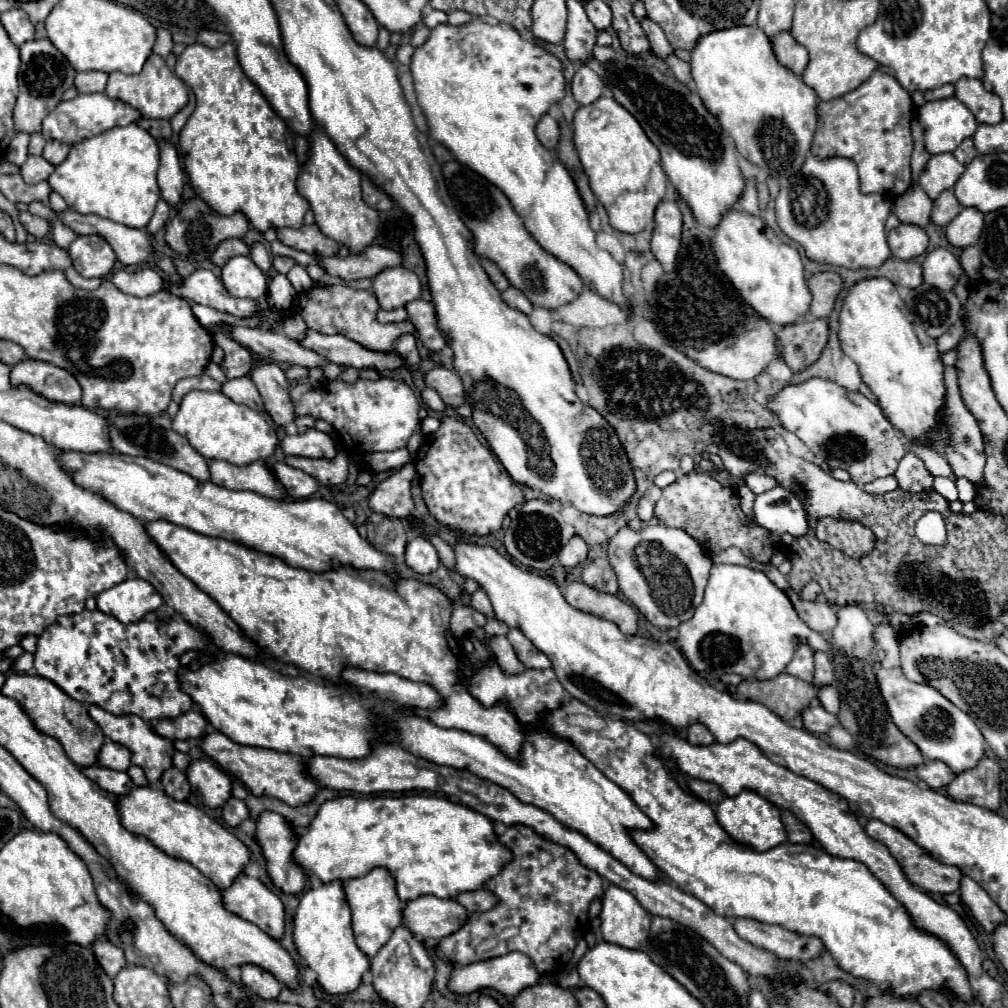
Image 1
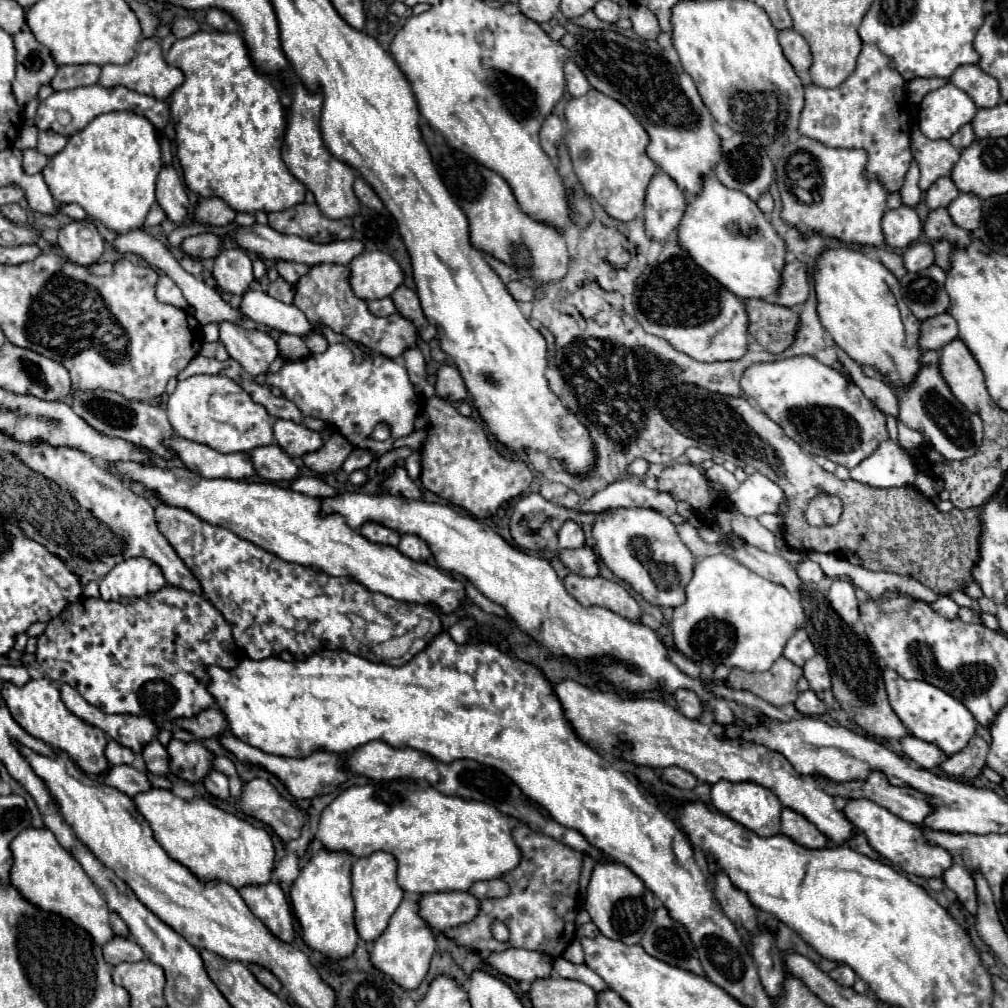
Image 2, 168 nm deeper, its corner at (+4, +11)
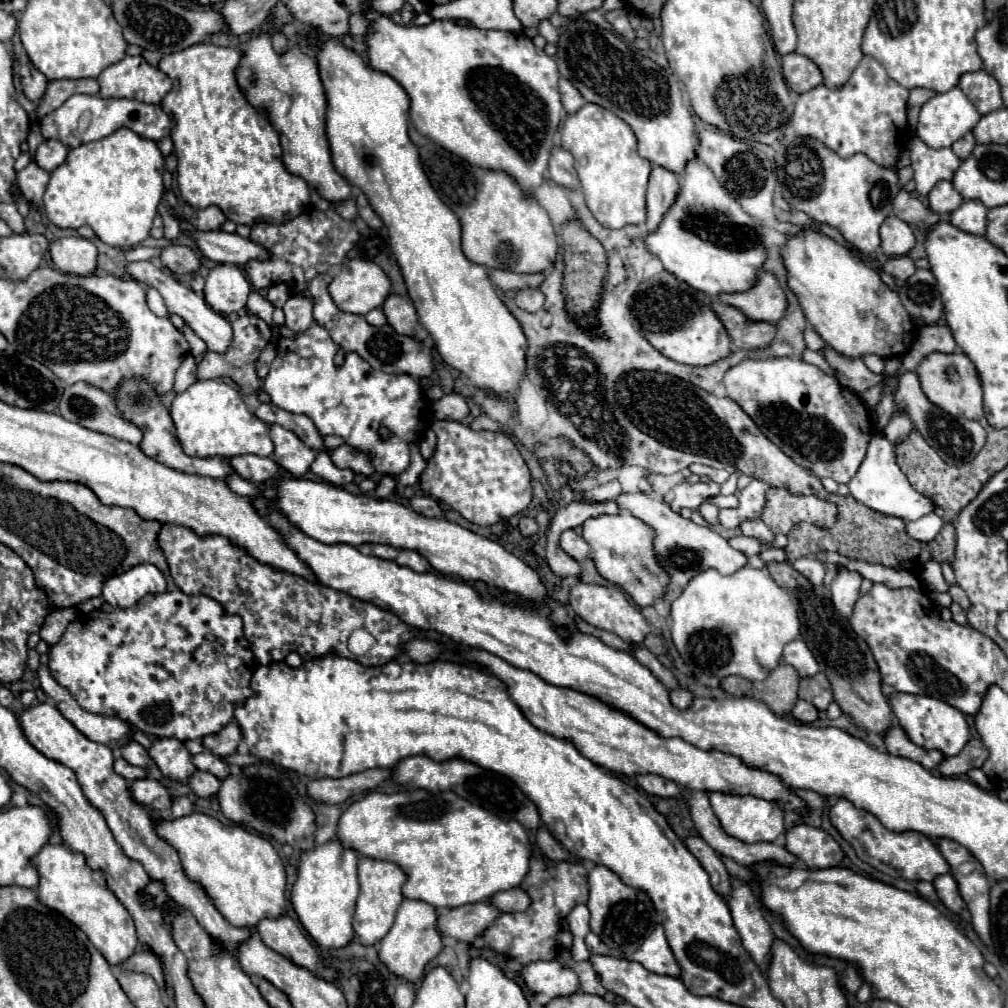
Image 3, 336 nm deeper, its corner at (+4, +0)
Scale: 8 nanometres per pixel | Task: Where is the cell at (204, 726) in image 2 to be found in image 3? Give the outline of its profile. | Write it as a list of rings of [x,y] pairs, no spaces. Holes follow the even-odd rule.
[[[230,722],[228,726],[224,726],[218,734],[212,734],[212,736],[204,736],[202,744],[212,750],[216,756],[230,756],[236,752],[238,744],[242,740],[242,730],[236,722]]]

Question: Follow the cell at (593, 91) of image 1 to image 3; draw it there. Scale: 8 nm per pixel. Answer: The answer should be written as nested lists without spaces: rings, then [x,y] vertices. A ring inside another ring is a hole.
[[[560,78],[560,96],[562,96],[562,106],[568,114],[578,112],[586,104],[586,100],[580,96],[580,92],[574,88],[574,84],[564,78]]]

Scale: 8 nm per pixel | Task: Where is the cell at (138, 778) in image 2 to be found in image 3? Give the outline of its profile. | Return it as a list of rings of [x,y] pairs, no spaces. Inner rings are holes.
[[[154,778],[134,780],[132,782],[132,796],[136,802],[140,802],[152,810],[168,812],[172,806],[172,796],[170,796],[168,788]]]

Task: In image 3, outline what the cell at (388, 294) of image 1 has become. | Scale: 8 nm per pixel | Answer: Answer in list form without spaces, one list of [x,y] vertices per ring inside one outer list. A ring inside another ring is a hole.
[[[348,260],[332,278],[328,292],[342,312],[368,314],[390,294],[390,278],[370,260]]]

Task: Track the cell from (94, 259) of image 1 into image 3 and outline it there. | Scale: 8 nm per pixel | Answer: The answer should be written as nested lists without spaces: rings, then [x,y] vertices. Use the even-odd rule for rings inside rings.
[[[68,236],[68,238],[56,240],[50,246],[50,260],[60,272],[88,276],[88,274],[96,272],[98,250],[86,238]]]

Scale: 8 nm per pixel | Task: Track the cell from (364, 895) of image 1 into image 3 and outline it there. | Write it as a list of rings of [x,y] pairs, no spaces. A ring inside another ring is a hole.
[[[362,856],[358,862],[358,882],[360,882],[360,896],[358,896],[356,914],[354,914],[354,932],[362,944],[372,946],[386,936],[386,932],[394,922],[396,910],[404,900],[402,886],[406,882],[406,874],[402,872],[400,866],[392,862]]]

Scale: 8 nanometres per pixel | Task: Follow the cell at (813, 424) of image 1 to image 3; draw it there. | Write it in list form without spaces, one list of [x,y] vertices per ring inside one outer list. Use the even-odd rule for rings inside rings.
[[[746,358],[728,368],[722,378],[728,398],[732,398],[762,430],[796,464],[810,470],[818,478],[832,478],[848,484],[858,472],[872,426],[868,410],[860,396],[844,388],[836,376],[822,372],[800,358]]]

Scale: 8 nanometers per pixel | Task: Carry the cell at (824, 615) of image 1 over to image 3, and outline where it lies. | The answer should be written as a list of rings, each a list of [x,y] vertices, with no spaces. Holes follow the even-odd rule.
[[[636,492],[636,494],[620,494],[616,498],[616,504],[620,510],[628,510],[642,522],[646,522],[654,530],[654,550],[656,550],[656,560],[658,564],[668,572],[668,588],[664,592],[664,602],[674,602],[680,592],[686,588],[686,584],[700,572],[708,568],[716,568],[722,574],[732,574],[738,568],[746,566],[748,560],[742,552],[734,550],[728,540],[724,540],[720,534],[706,526],[696,526],[692,520],[682,518],[678,512],[674,512],[668,502],[656,500],[646,492]]]

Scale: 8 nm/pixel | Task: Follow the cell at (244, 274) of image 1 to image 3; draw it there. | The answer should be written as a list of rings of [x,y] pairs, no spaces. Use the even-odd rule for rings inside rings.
[[[218,264],[210,270],[204,286],[204,298],[214,312],[232,314],[246,306],[250,282],[240,266]]]

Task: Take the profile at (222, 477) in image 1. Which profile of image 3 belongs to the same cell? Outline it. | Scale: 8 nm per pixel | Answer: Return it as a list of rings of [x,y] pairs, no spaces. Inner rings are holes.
[[[128,378],[122,380],[120,386],[116,388],[114,394],[114,404],[116,408],[122,412],[122,418],[130,424],[136,424],[142,430],[142,442],[138,444],[138,448],[150,456],[152,460],[174,468],[178,472],[188,472],[188,474],[198,474],[198,476],[210,476],[210,478],[224,478],[228,476],[228,472],[232,472],[228,460],[220,458],[220,456],[212,456],[212,458],[196,458],[196,456],[186,456],[182,452],[182,446],[176,438],[176,428],[172,422],[172,416],[168,412],[168,408],[162,404],[162,396],[154,390],[154,386],[146,380],[146,378]]]

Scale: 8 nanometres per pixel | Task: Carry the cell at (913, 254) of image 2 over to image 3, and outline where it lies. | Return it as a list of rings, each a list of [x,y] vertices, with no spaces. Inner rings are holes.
[[[896,256],[896,258],[888,258],[882,264],[882,270],[888,272],[890,276],[898,278],[898,280],[908,280],[908,276],[912,276],[916,272],[914,262],[908,256]]]

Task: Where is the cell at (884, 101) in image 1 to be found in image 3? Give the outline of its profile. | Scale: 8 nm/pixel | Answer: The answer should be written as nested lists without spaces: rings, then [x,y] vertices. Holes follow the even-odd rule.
[[[864,56],[850,80],[842,88],[828,88],[824,84],[798,94],[792,112],[792,126],[798,136],[812,136],[832,148],[838,156],[850,158],[858,152],[872,158],[884,168],[894,168],[906,146],[906,102],[908,90],[892,80],[884,66],[872,56]]]

